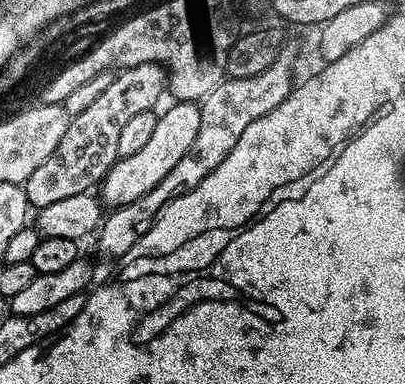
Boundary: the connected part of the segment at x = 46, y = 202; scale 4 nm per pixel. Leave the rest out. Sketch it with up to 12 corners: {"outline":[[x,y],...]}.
{"outline":[[160,64],[118,71],[22,184],[28,205],[91,192],[121,130],[165,96]]}

